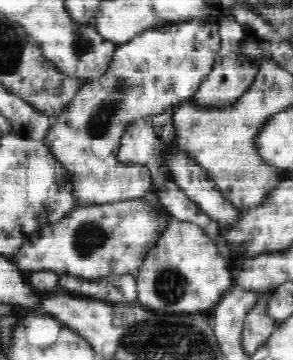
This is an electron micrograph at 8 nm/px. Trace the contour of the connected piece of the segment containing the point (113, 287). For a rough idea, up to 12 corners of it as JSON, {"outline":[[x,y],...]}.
{"outline":[[135,275],[80,280],[60,276],[72,295],[137,302]]}

